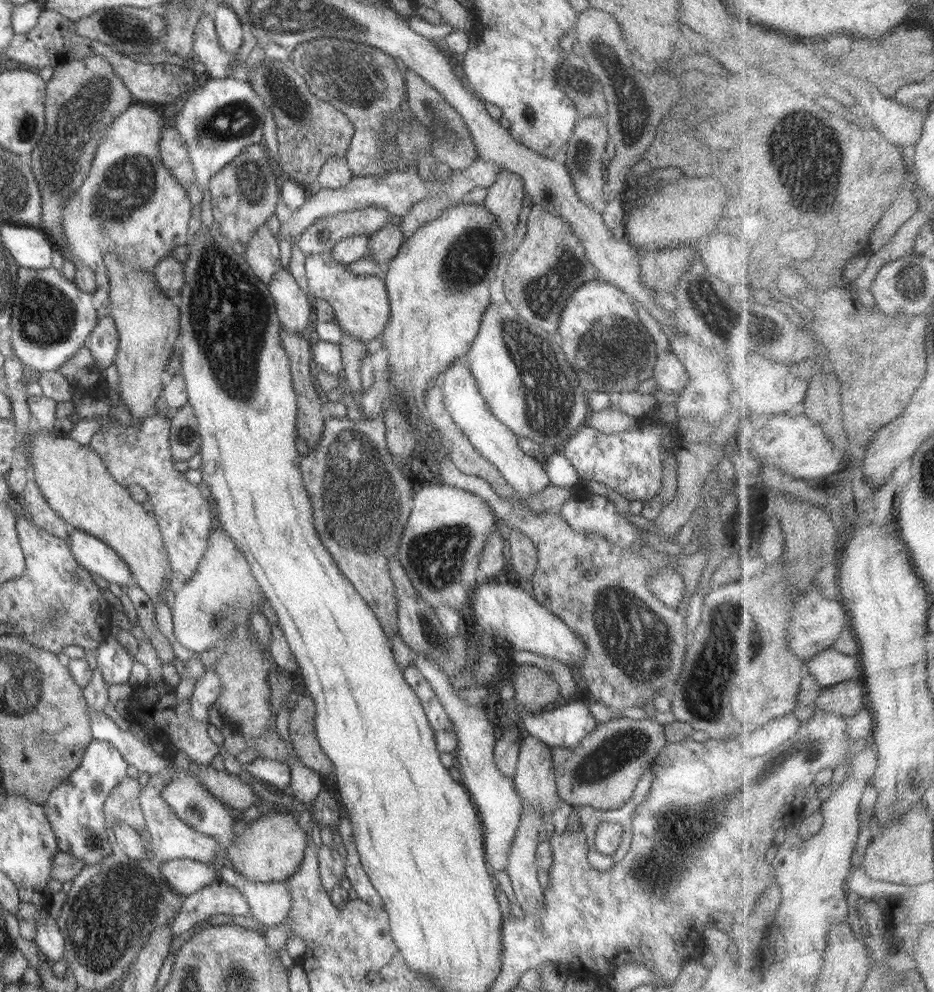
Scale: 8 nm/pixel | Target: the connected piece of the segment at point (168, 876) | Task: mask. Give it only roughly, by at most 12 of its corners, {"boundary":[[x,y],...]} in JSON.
{"boundary":[[190,859],[159,862],[164,881],[188,896],[214,878],[209,863]]}

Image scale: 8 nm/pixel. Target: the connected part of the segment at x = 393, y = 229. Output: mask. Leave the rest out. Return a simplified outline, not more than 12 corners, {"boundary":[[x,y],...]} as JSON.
{"boundary":[[388,222],[370,234],[366,257],[388,263],[405,235]]}

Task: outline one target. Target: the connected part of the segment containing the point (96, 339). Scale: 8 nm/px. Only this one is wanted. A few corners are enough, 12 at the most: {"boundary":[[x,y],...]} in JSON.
{"boundary":[[110,316],[98,319],[86,341],[103,371],[114,364],[118,330]]}

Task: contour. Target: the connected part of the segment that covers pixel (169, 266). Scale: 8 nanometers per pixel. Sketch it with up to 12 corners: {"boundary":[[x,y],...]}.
{"boundary":[[167,256],[152,274],[164,296],[180,300],[184,264]]}

